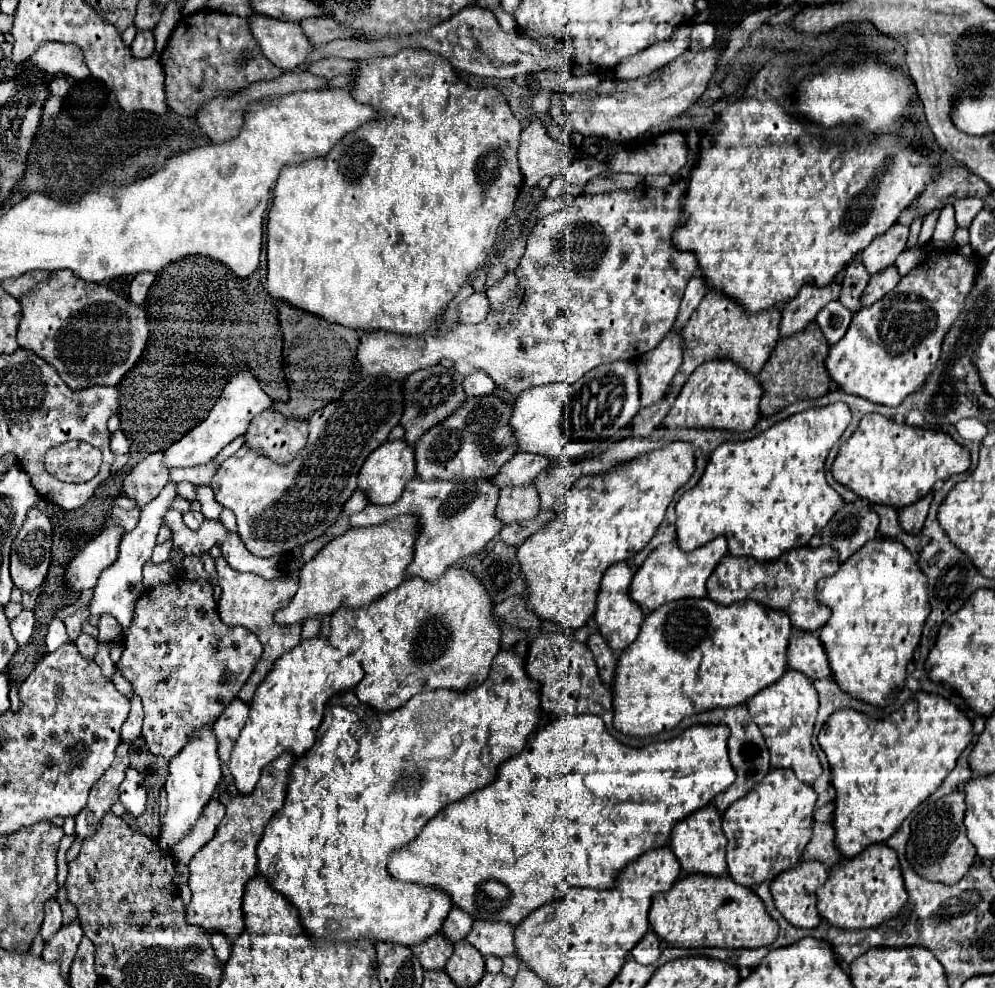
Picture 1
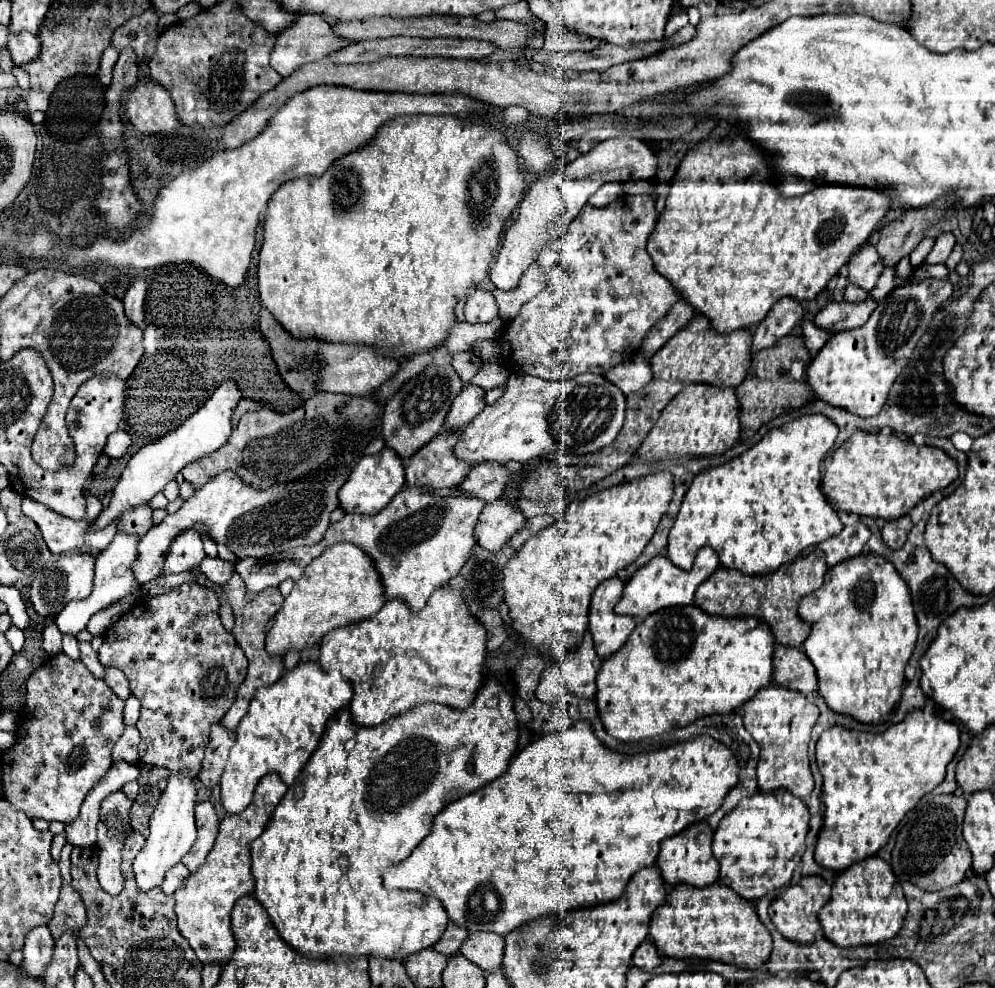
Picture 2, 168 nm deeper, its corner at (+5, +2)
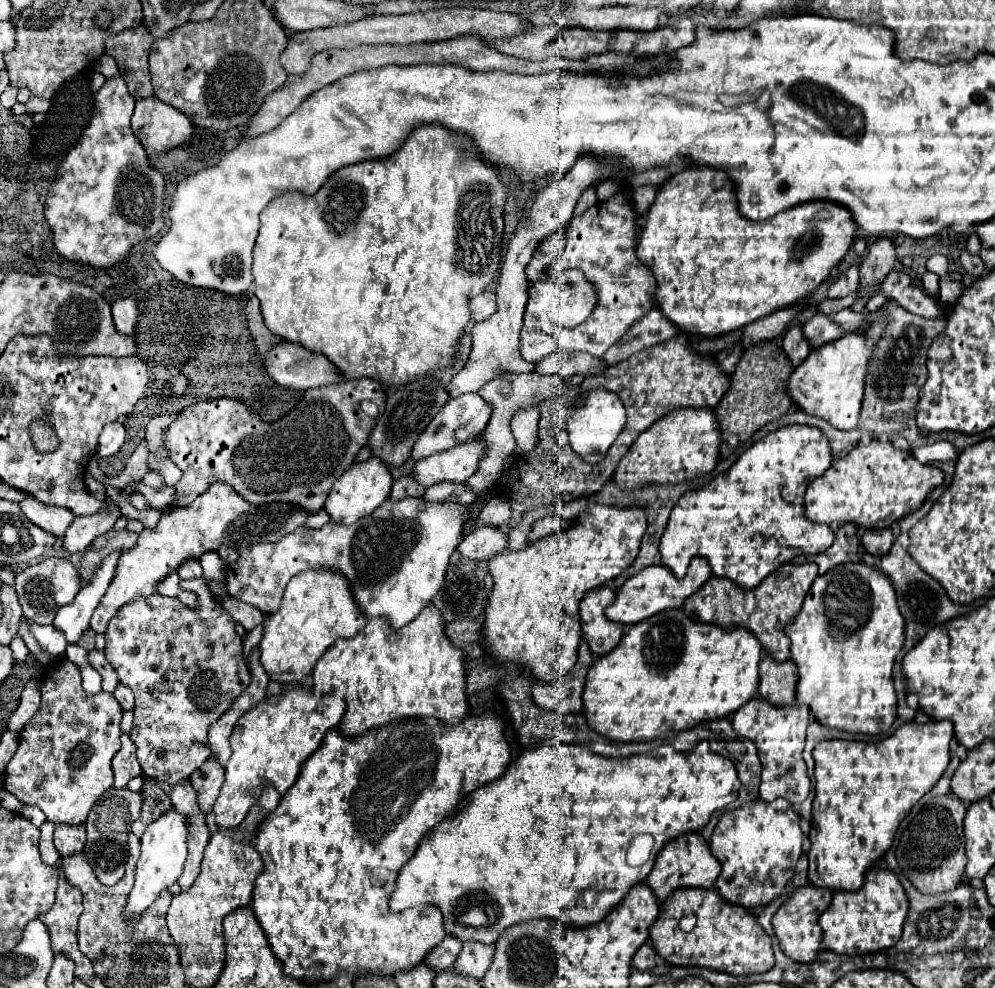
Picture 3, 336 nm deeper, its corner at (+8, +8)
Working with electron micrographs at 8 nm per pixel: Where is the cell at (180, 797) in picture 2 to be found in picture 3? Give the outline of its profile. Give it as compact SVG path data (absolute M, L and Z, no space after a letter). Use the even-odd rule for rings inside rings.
M174 808L164 812L158 820L154 820L146 828L146 832L142 836L142 854L140 854L138 866L136 866L136 882L134 882L132 892L128 894L128 902L124 906L126 924L134 924L148 910L148 906L154 904L154 900L160 896L160 892L178 880L184 860L186 860L186 836L188 836L188 822Z

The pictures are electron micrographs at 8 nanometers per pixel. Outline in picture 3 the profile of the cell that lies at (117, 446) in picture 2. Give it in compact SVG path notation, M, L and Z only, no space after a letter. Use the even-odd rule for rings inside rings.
M120 422L106 424L104 430L102 430L102 434L100 434L100 444L98 444L96 454L100 458L114 456L120 450L120 446L124 444L124 438L126 438L126 428Z

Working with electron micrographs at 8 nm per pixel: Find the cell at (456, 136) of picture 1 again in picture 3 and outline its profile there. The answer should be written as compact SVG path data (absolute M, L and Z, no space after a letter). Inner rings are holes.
M436 124L418 126L404 146L384 160L360 162L354 166L346 166L332 174L328 182L314 194L302 196L300 192L286 192L284 196L274 198L260 214L260 234L254 246L254 294L260 300L260 312L264 316L264 324L268 330L288 342L300 344L308 350L324 354L342 378L372 378L380 382L384 390L402 386L412 382L416 376L436 372L440 368L452 366L456 360L458 342L464 334L466 324L472 320L468 300L478 296L488 288L488 284L498 280L500 274L500 252L502 252L502 236L504 236L504 202L508 196L508 188L500 182L496 168L488 166L468 144L464 136L458 136Z

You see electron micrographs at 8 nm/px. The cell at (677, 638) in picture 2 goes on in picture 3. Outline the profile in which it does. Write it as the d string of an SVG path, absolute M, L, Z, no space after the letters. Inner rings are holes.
M666 610L630 626L610 654L592 662L582 692L582 714L594 732L622 744L648 742L662 738L666 732L690 730L700 722L726 718L756 698L760 660L762 646L746 628L696 624L682 610Z

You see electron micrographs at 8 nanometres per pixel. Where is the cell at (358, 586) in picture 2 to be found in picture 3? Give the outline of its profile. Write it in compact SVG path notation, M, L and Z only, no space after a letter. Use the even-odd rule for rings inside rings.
M306 570L296 574L286 586L280 610L266 616L260 640L260 664L268 672L272 682L302 684L312 674L318 658L338 638L352 638L366 626L366 616L358 610L358 604L346 584L346 578L332 570Z

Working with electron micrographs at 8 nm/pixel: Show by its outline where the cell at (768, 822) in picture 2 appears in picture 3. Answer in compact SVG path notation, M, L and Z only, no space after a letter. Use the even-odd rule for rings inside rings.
M754 800L746 806L722 814L714 828L710 850L722 866L716 880L716 888L728 904L740 904L742 908L762 908L782 894L792 880L796 862L802 854L804 834L800 830L800 816L792 810L788 800L762 802Z

